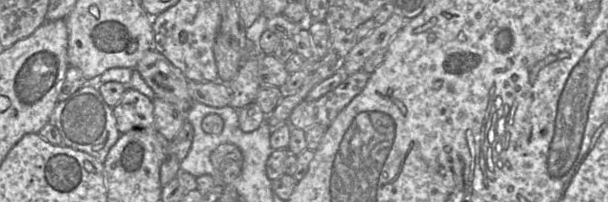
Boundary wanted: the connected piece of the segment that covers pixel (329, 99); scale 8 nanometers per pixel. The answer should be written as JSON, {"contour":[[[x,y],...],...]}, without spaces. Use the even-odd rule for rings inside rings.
{"contour":[[[362,70],[346,78],[334,90],[317,100],[303,100],[291,112],[288,123],[293,128],[306,130],[312,126],[328,127],[337,115],[365,87],[370,74]]]}

